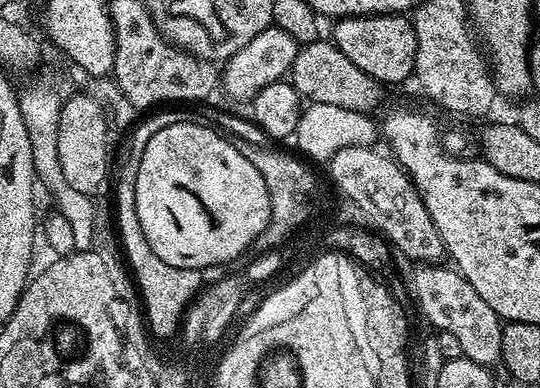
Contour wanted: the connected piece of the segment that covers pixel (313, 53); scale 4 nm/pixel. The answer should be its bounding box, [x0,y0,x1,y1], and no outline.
[288,39,382,115]

